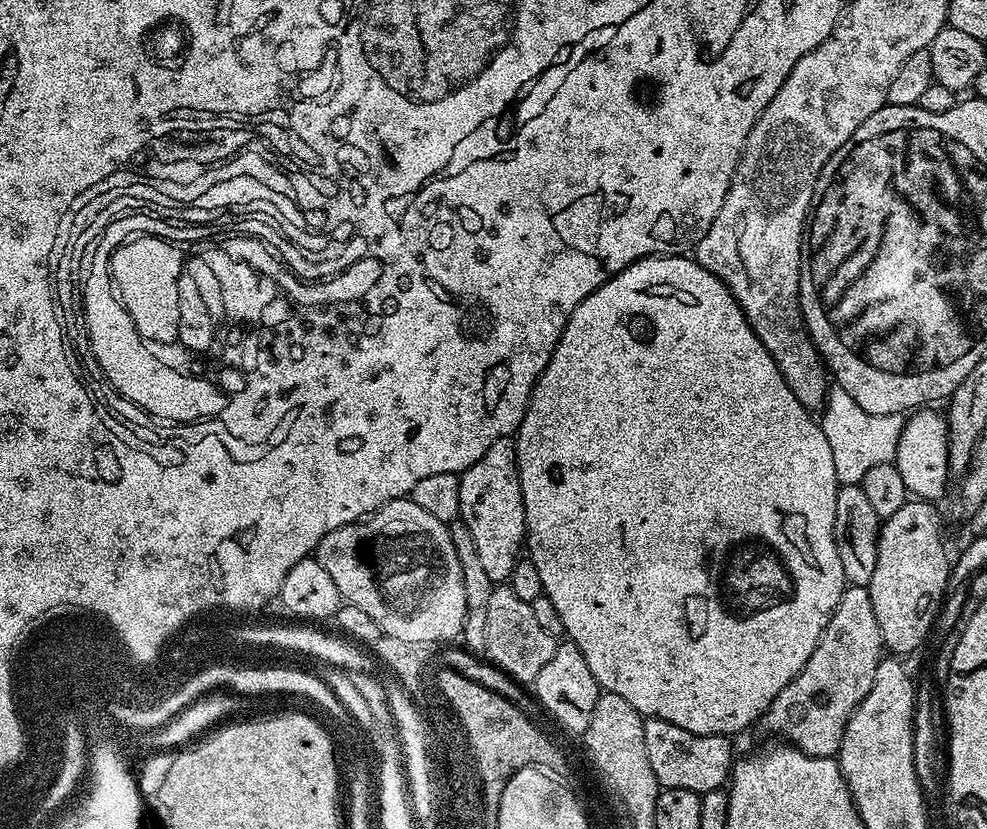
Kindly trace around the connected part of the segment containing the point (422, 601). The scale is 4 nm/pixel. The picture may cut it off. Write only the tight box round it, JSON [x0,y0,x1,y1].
[314,498,468,646]

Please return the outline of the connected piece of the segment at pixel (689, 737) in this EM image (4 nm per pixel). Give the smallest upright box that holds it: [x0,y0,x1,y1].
[644,718,734,794]

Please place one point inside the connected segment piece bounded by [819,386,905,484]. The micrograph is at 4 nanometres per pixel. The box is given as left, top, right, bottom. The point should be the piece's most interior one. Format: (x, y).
(858, 440)

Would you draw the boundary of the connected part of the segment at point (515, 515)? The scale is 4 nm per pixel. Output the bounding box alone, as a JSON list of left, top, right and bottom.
[460,436,526,585]

